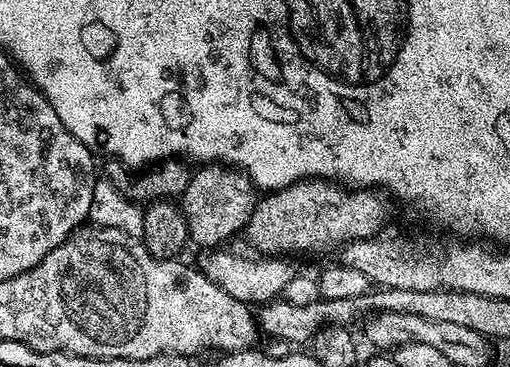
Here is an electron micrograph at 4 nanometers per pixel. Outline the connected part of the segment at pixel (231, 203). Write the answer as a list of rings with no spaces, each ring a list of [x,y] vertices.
[[[206,163],[190,178],[190,185],[183,191],[180,208],[187,223],[189,240],[206,247],[218,247],[229,237],[245,230],[256,208],[256,190],[245,173],[221,163]]]

